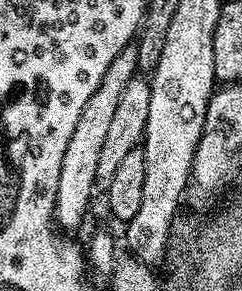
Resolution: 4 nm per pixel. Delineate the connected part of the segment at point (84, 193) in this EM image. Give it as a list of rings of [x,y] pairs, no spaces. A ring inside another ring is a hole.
[[[131,46],[123,50],[120,54],[116,54],[116,58],[112,58],[112,66],[108,66],[108,70],[104,73],[104,78],[100,78],[100,86],[96,86],[96,94],[92,94],[92,98],[88,98],[87,104],[84,106],[84,110],[80,114],[80,119],[76,121],[76,130],[72,130],[72,139],[68,142],[68,150],[64,150],[64,162],[60,162],[60,183],[56,185],[56,202],[54,203],[54,219],[57,227],[62,230],[70,230],[66,228],[78,228],[82,224],[82,219],[86,216],[86,211],[90,208],[90,195],[93,194],[94,188],[98,184],[96,178],[96,161],[100,158],[100,149],[104,146],[106,140],[107,131],[112,122],[112,118],[116,111],[116,105],[120,102],[120,93],[124,91],[124,86],[128,86],[130,80],[135,79],[136,73],[138,72],[138,50],[137,47]]]

